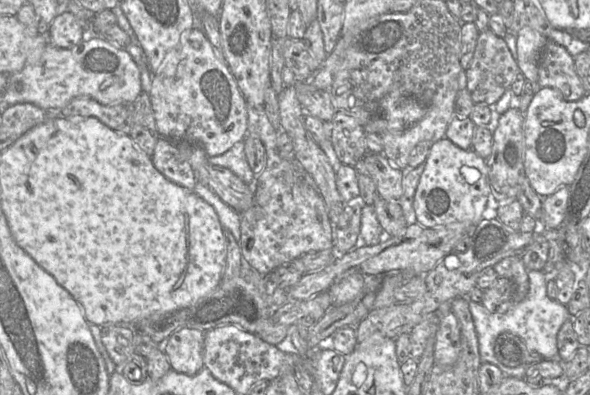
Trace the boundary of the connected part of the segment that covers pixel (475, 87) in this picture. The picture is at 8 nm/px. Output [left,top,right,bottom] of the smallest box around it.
[466,30,520,105]

